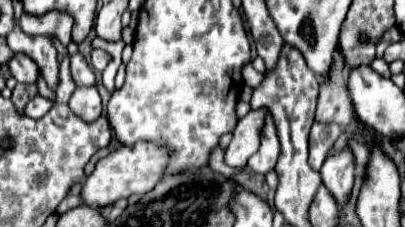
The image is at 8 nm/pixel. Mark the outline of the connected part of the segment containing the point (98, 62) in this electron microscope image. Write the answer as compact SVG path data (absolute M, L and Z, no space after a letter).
M99 48L93 49L93 52L91 52L91 66L93 66L95 70L103 72L105 66L107 66L107 62L109 62L107 52Z

